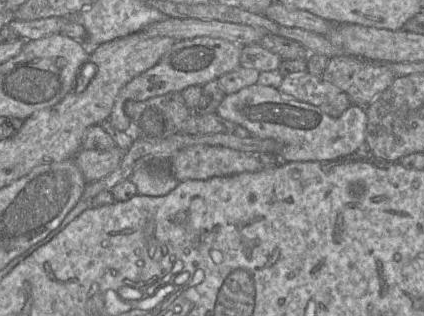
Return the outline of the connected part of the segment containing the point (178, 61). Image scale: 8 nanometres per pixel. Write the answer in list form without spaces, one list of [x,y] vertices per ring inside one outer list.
[[[209,36],[177,40],[153,67],[134,77],[120,90],[108,121],[117,130],[132,131],[132,122],[124,111],[126,101],[145,101],[170,92],[182,92],[192,85],[203,87],[206,83],[238,68],[241,65],[243,47],[225,39]]]

